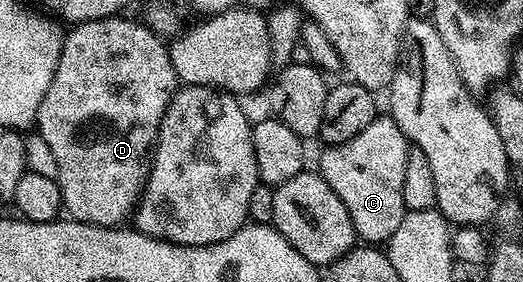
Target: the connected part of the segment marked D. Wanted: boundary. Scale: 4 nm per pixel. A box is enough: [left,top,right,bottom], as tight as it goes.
[36,16,179,228]

